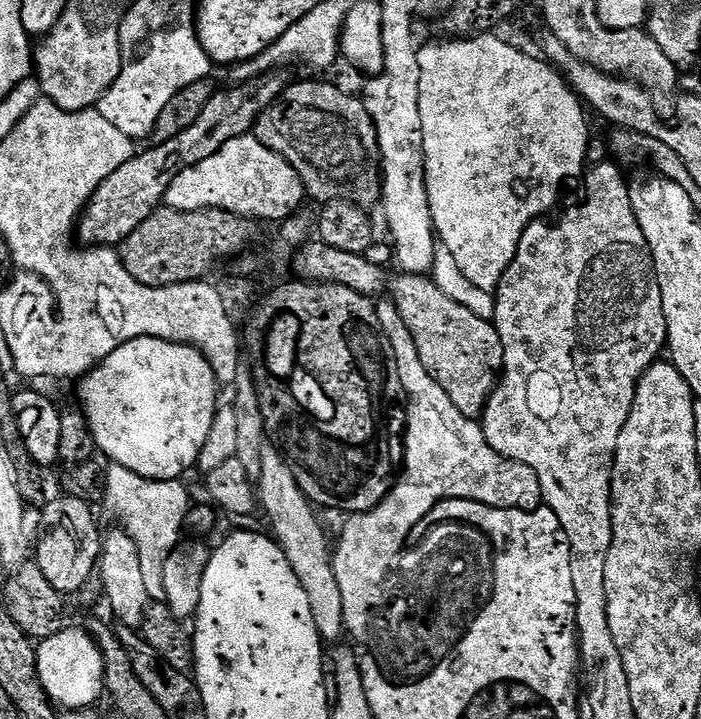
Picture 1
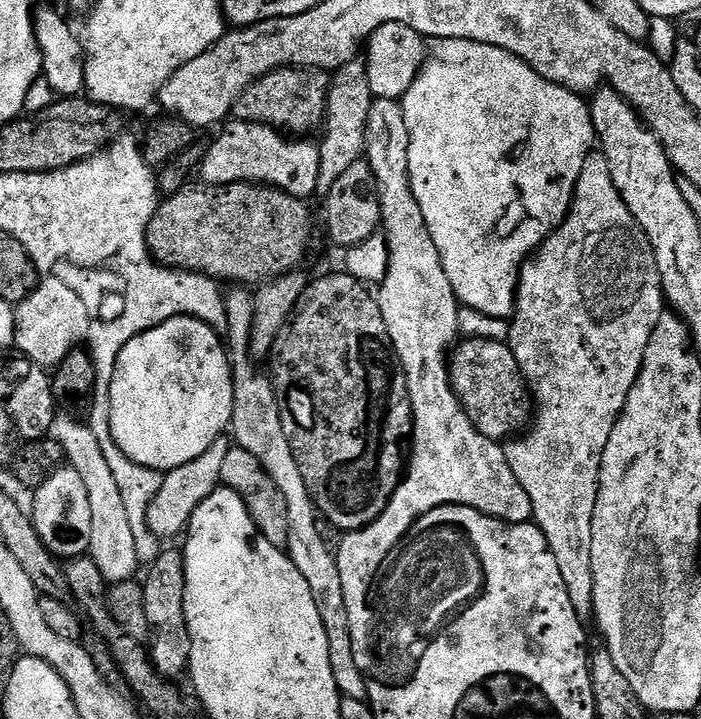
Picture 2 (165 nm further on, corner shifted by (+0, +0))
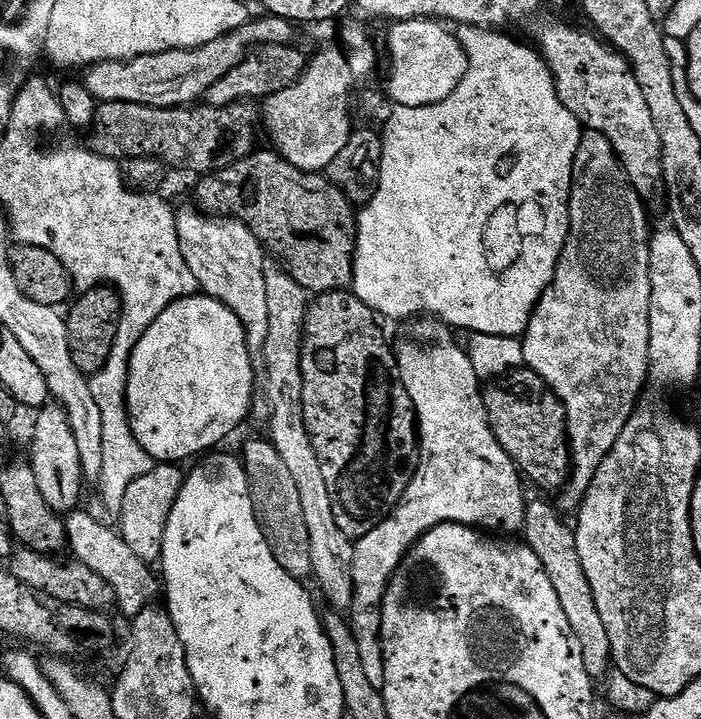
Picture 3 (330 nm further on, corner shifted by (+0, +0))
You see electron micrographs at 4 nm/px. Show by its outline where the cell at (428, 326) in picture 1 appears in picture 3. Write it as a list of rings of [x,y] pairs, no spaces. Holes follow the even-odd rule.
[[[531,370],[510,372],[499,382],[485,387],[483,393],[488,425],[502,450],[506,450],[527,479],[529,476],[538,487],[559,493],[570,479],[570,445],[568,412],[556,393]]]

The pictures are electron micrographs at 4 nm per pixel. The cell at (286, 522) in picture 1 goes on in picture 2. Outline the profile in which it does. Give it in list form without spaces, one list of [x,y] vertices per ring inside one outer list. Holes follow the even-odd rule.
[[[244,286],[233,289],[224,298],[228,323],[226,347],[234,378],[234,414],[230,436],[235,447],[254,454],[254,458],[262,462],[266,474],[270,474],[278,490],[282,490],[282,498],[286,498],[286,514],[290,514],[290,538],[286,551],[294,566],[298,566],[298,574],[306,578],[306,583],[310,585],[310,594],[314,594],[314,606],[318,606],[318,614],[322,614],[322,626],[326,626],[326,642],[330,642],[330,670],[334,670],[334,682],[347,699],[349,696],[352,700],[364,702],[368,698],[369,681],[364,672],[358,670],[358,662],[354,662],[354,642],[350,634],[350,618],[346,614],[346,598],[342,595],[342,578],[338,574],[336,553],[331,547],[328,549],[328,544],[320,533],[321,521],[318,519],[316,503],[312,501],[310,490],[306,490],[306,482],[298,471],[298,462],[294,462],[294,450],[290,450],[290,442],[286,442],[286,430],[282,430],[282,414],[272,377],[267,371],[260,372],[256,365],[258,360],[252,351],[252,327],[256,309],[253,293]]]

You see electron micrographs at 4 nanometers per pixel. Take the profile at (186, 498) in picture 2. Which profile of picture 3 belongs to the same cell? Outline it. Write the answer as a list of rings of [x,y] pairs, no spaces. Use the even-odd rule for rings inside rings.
[[[172,462],[157,463],[150,470],[150,474],[142,474],[126,490],[126,498],[122,504],[122,510],[118,514],[118,531],[125,542],[149,564],[155,565],[162,554],[162,540],[166,534],[166,524],[170,518],[170,510],[174,510],[174,502],[184,486],[186,477],[185,469]]]

